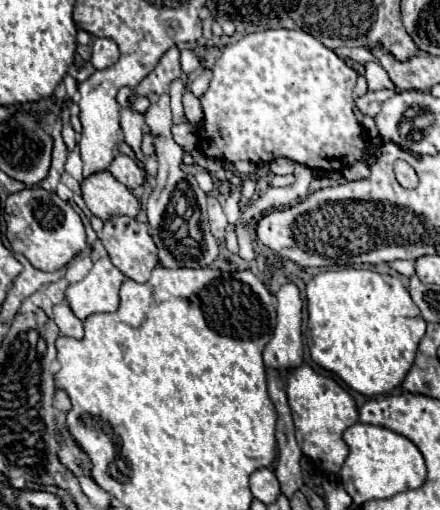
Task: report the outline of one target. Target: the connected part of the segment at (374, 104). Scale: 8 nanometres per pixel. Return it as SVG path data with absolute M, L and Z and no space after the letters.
M379 90L379 92L367 92L365 96L361 96L361 98L357 98L355 100L355 106L359 108L359 112L361 114L365 114L365 116L375 116L379 110L381 110L381 104L387 100L387 98L391 98L395 92L393 90Z

